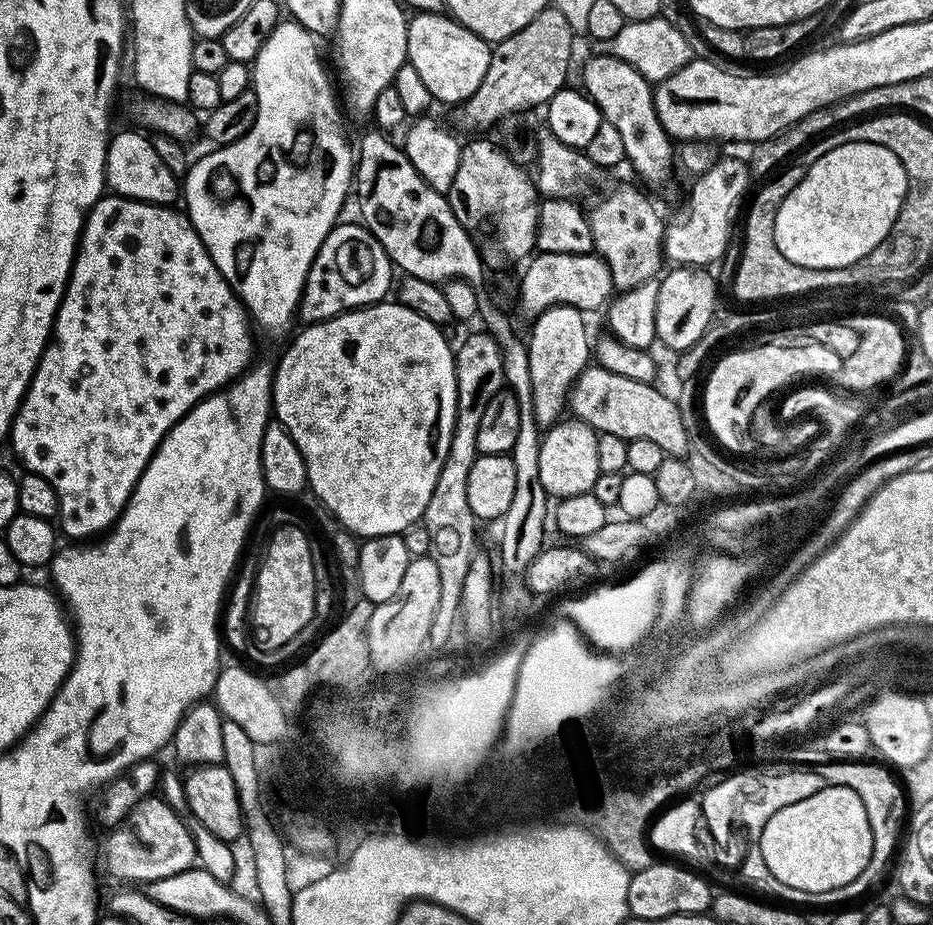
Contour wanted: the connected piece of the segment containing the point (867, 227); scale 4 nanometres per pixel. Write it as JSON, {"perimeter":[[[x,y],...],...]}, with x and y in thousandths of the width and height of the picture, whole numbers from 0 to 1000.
{"perimeter":[[[921,151],[898,158],[869,174],[860,197],[842,210],[830,236],[830,262],[844,281],[861,290],[910,290],[915,283],[927,281],[932,270],[954,253],[954,244],[958,244],[958,236],[962,236],[962,227],[967,227],[972,204],[971,184],[967,175],[962,175],[962,166],[949,156]]]}

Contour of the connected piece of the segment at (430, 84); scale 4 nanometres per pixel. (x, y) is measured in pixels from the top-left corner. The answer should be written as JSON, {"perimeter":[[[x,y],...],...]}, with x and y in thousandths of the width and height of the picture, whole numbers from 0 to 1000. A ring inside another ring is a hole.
{"perimeter":[[[446,13],[437,24],[436,68],[448,76],[457,97],[461,97],[464,109],[492,115],[502,108],[517,93],[521,76],[525,71],[527,52],[503,30],[497,30],[483,16],[472,13]]]}

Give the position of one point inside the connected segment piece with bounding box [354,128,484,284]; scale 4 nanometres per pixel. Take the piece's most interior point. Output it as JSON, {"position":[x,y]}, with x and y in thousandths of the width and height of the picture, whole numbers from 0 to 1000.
{"position":[443,240]}

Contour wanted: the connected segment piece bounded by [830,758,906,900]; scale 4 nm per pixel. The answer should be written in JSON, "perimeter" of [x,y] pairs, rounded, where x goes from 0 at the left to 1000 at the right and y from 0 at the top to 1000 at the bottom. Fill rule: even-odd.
{"perimeter":[[[908,819],[901,821],[899,824],[893,825],[896,827],[892,830],[892,840],[890,839],[891,846],[907,850],[911,854],[915,854],[915,858],[920,858],[920,863],[924,863],[924,871],[928,871],[928,884],[932,884],[932,897],[937,906],[935,930],[928,936],[928,941],[924,941],[924,945],[920,945],[920,949],[915,949],[915,954],[900,960],[898,969],[899,972],[905,973],[911,972],[912,969],[924,968],[946,945],[947,937],[951,936],[952,929],[956,925],[956,920],[959,917],[961,920],[962,914],[966,911],[967,892],[971,886],[971,878],[969,882],[971,856],[966,844],[964,842],[960,844],[951,835],[950,831],[952,830],[946,825],[943,825],[944,827],[926,825],[930,824],[914,824]],[[965,890],[967,890],[966,895]]]}

